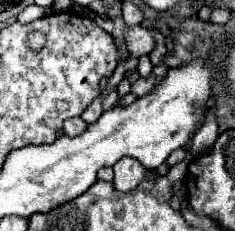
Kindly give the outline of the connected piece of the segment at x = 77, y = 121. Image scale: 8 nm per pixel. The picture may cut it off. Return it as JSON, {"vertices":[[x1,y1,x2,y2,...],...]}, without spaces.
{"vertices":[[79,116,69,118,69,120,65,120,65,124,63,124,63,132,65,132,65,134,71,134,71,136,81,134,85,128,87,128,87,124,85,124,83,118,79,118]]}

